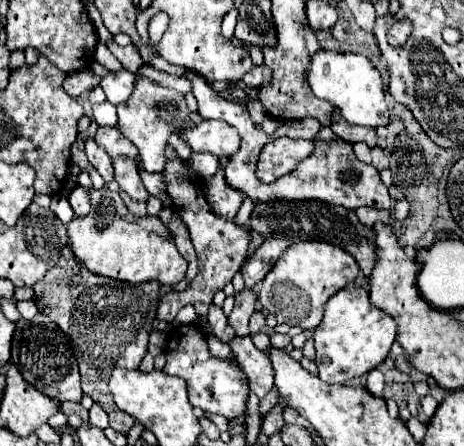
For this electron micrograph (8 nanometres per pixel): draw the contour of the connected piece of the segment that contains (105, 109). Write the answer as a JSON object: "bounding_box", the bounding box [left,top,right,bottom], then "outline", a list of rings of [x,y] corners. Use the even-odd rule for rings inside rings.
{"bounding_box":[92,101,116,125],"outline":[[[104,101],[104,103],[98,103],[92,107],[94,109],[94,121],[98,125],[116,125],[116,105]]]}

